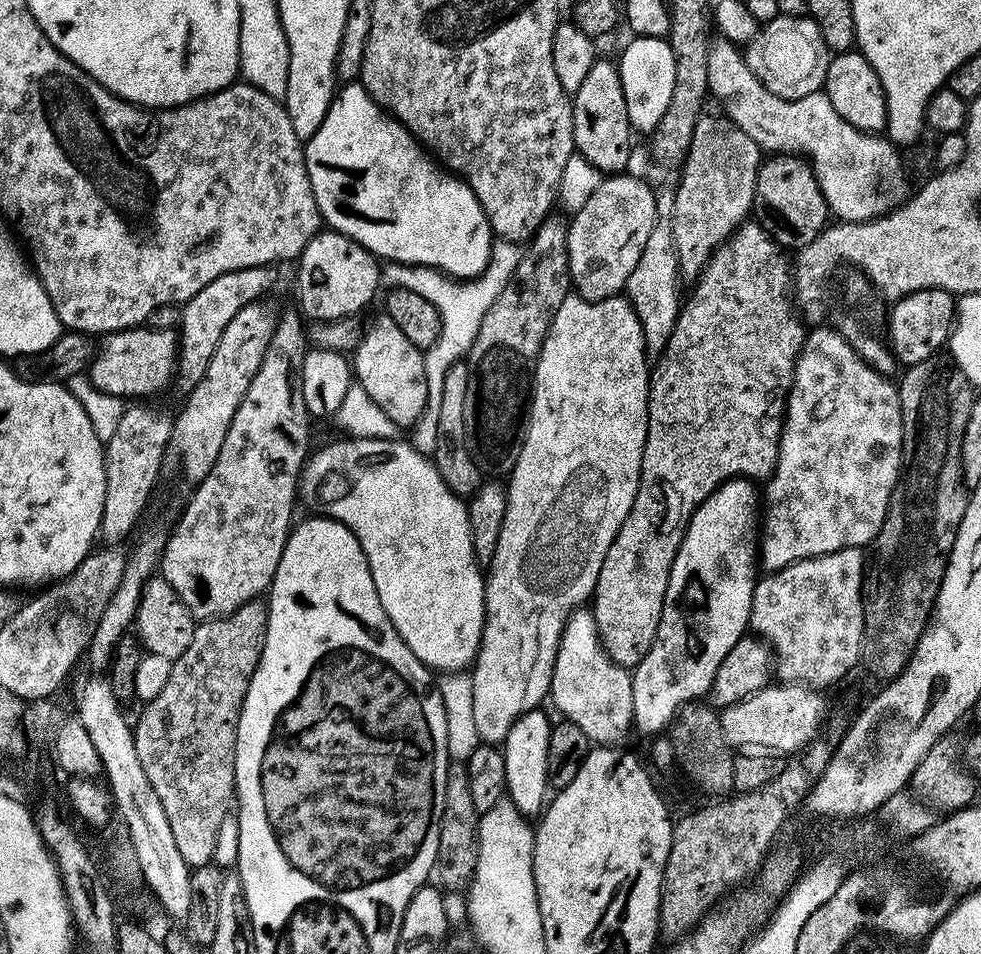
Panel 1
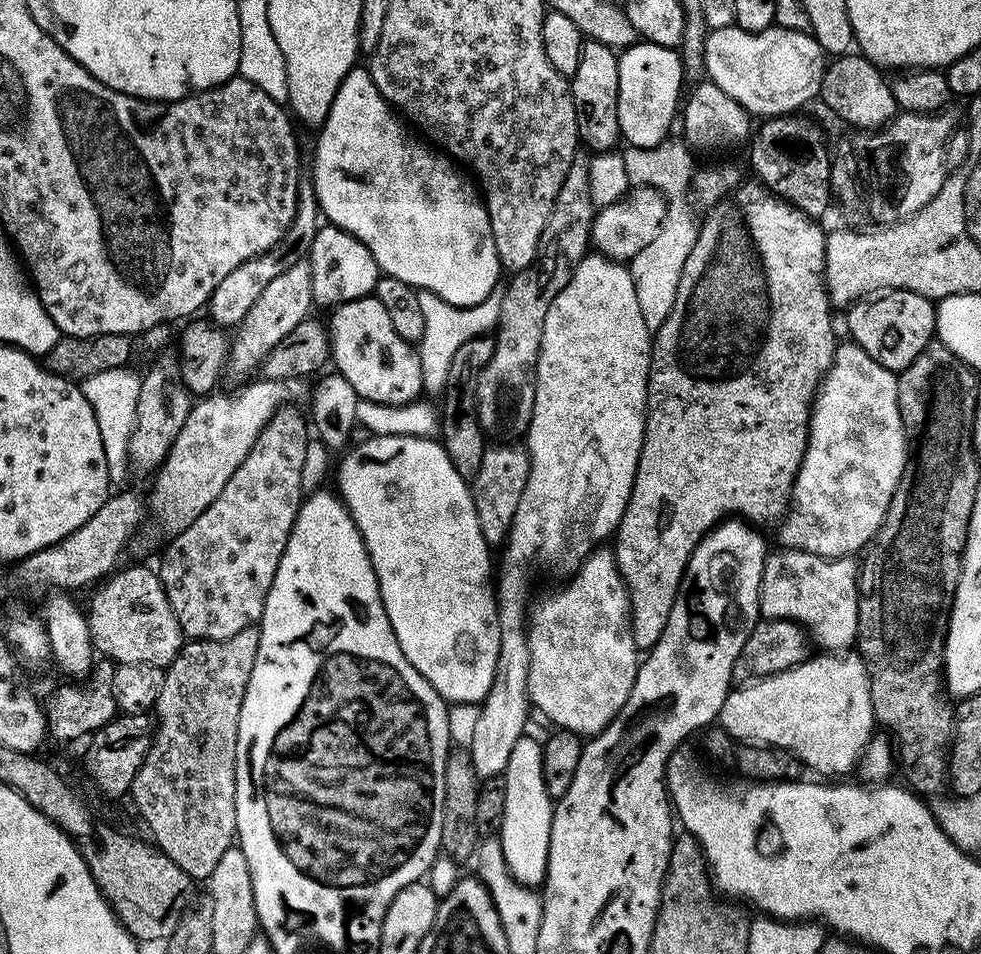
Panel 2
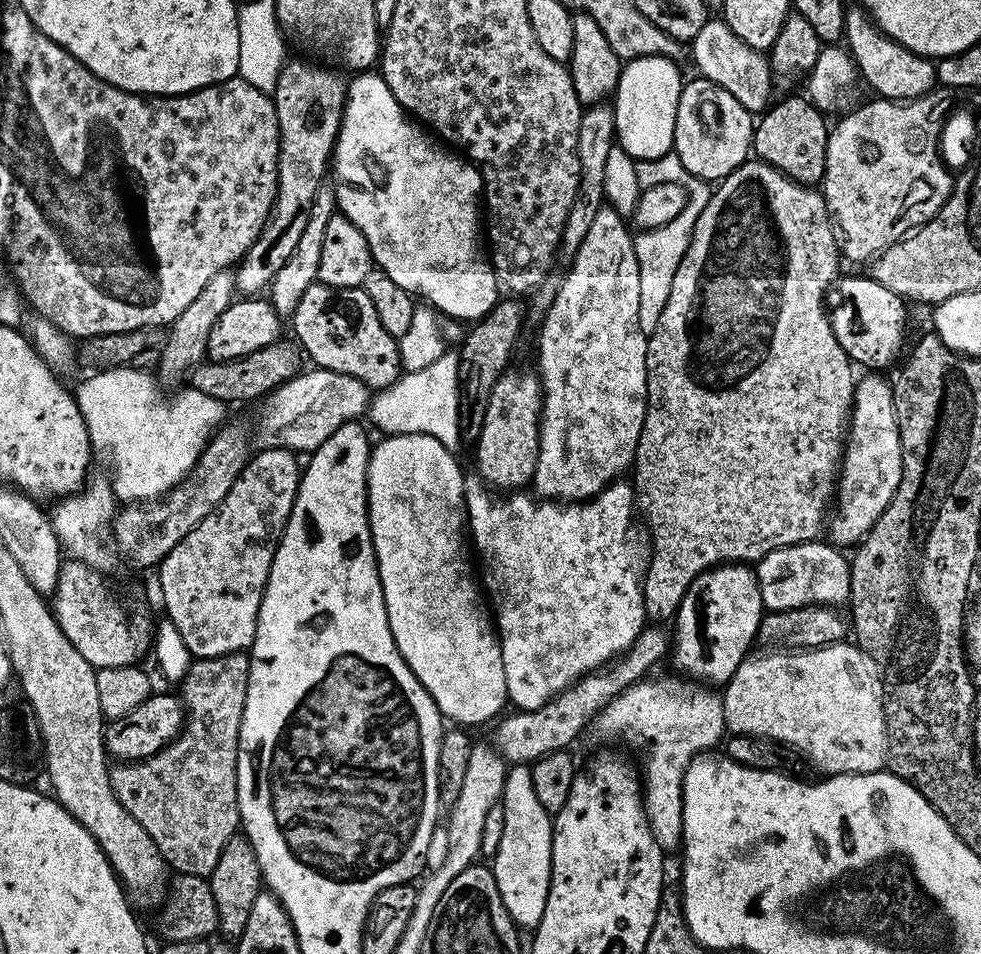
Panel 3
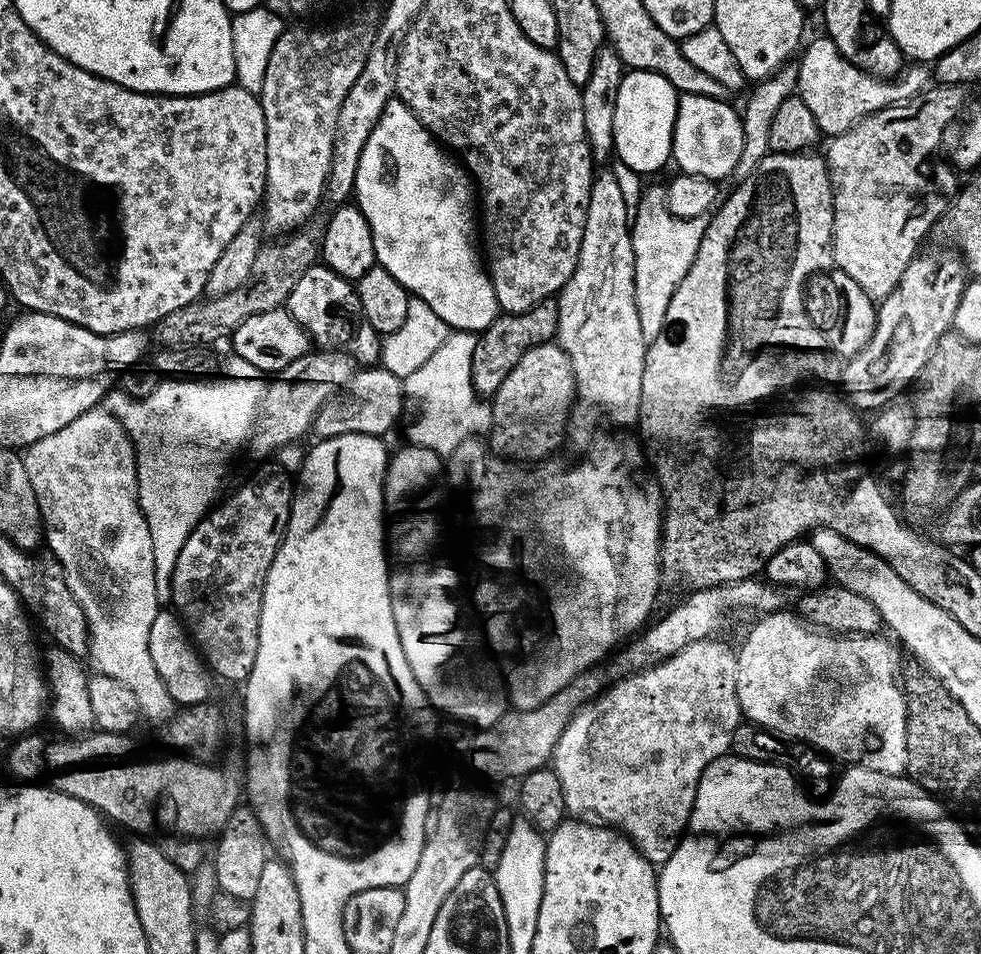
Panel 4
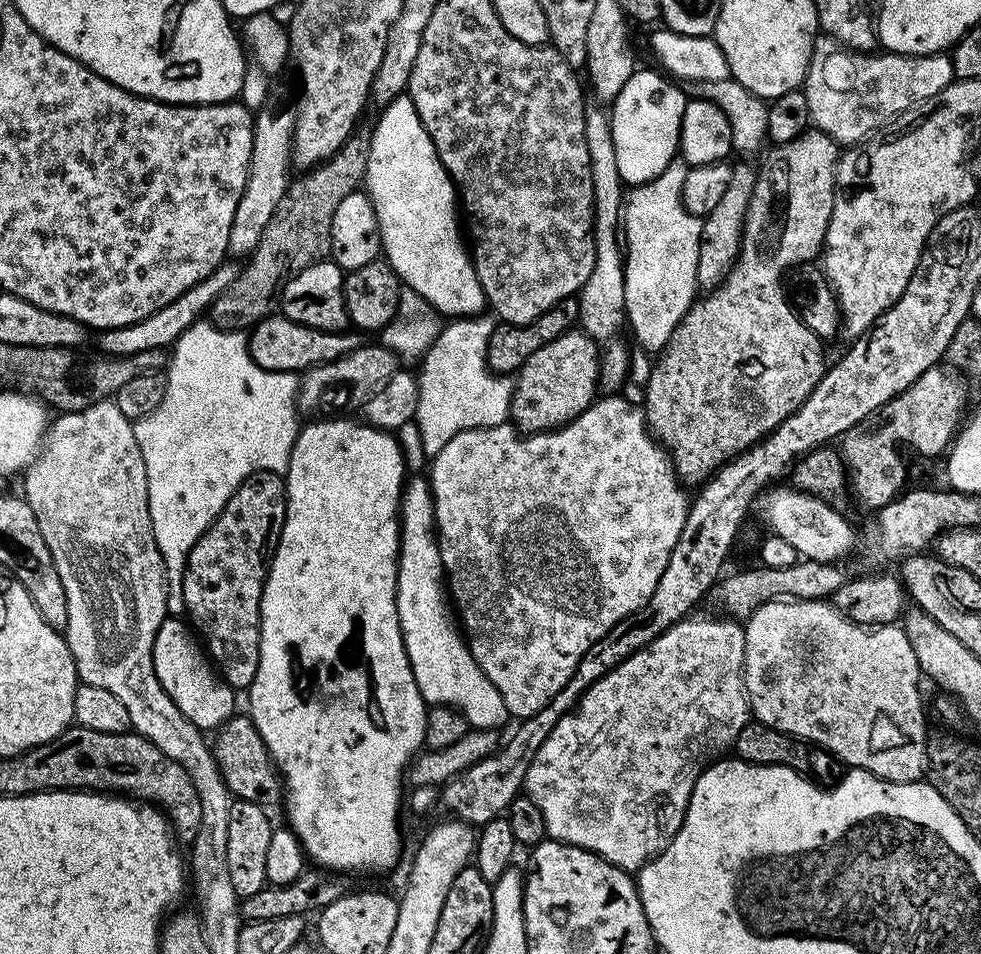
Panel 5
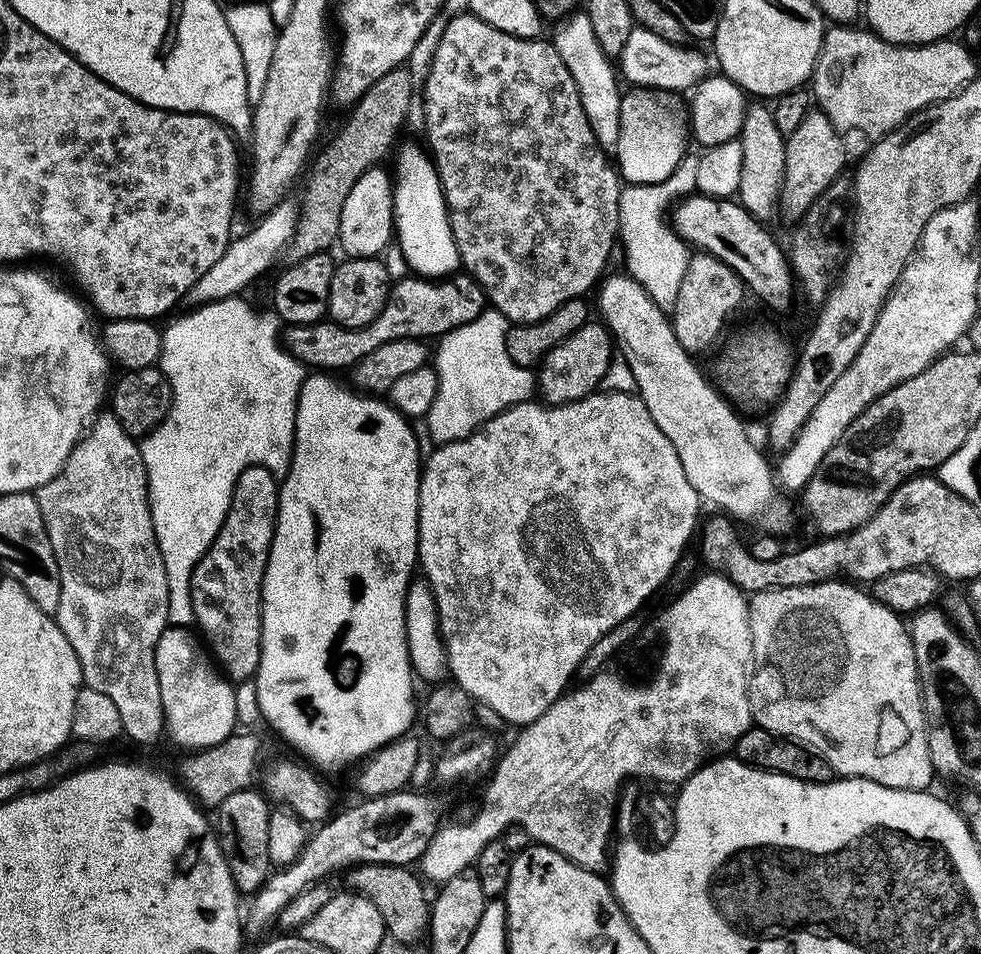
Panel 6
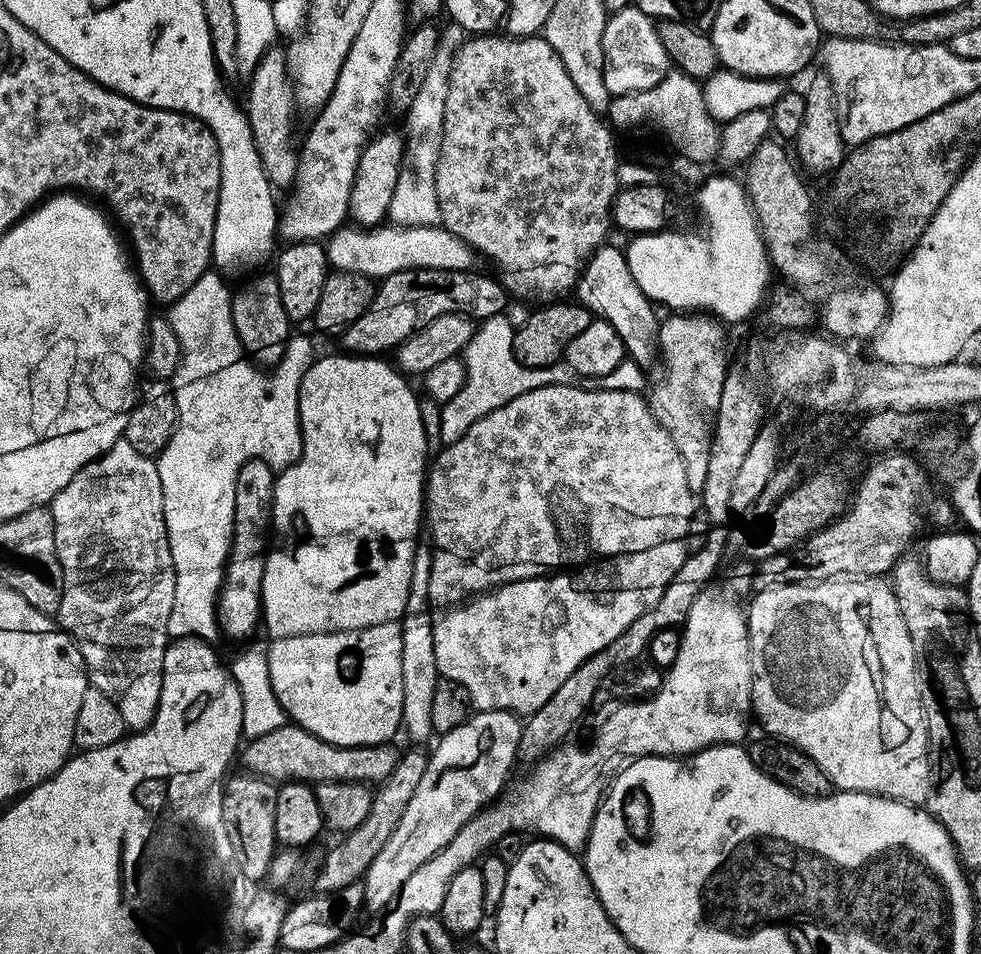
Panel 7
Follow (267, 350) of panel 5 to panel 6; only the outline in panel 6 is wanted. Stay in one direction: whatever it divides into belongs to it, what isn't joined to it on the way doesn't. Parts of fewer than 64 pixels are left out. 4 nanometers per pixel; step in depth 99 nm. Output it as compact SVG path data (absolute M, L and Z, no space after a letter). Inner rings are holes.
M409 274L391 285L386 306L382 306L382 314L378 314L378 318L374 318L374 322L361 328L347 328L346 326L338 326L333 320L325 318L317 320L315 324L292 326L287 329L286 344L292 355L297 356L300 363L309 369L336 370L332 368L345 368L345 370L351 370L358 362L362 362L362 358L366 358L366 354L374 354L374 350L378 350L378 346L386 346L386 342L394 342L398 338L424 340L429 338L428 336L442 337L466 322L474 322L474 318L478 318L478 314L482 314L485 307L486 293L484 288L467 274L453 274L437 280Z

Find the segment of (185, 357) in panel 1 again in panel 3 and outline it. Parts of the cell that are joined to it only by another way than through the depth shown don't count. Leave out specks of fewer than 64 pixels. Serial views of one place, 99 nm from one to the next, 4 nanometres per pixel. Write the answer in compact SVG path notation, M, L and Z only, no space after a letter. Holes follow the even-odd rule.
M289 59L285 63L281 72L278 74L277 86L275 92L271 95L274 102L274 110L278 118L278 130L280 131L280 153L278 154L278 186L276 187L276 200L272 203L272 215L268 221L264 223L263 230L258 234L258 238L252 243L252 247L244 253L244 259L239 261L238 267L235 269L236 290L241 297L256 298L261 295L260 292L271 285L272 279L278 274L278 270L282 270L282 266L286 266L286 258L290 258L290 254L294 254L298 242L302 238L302 230L306 230L306 222L310 219L310 210L314 206L314 194L318 194L318 186L325 183L326 173L330 168L332 158L332 149L336 147L336 135L340 133L340 118L344 114L344 101L346 99L346 80L345 77L340 77L332 68L323 68L320 64L307 64L307 59L302 60Z

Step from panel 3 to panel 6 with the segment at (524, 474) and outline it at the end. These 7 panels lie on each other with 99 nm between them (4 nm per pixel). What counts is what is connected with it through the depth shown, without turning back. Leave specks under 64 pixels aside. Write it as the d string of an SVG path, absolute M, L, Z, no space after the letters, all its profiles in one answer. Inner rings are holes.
M587 322L580 329L574 330L560 344L555 345L543 356L538 364L538 396L545 404L569 404L575 400L581 400L592 395L601 387L604 375L612 364L612 352L614 356L614 341L612 333L600 322Z

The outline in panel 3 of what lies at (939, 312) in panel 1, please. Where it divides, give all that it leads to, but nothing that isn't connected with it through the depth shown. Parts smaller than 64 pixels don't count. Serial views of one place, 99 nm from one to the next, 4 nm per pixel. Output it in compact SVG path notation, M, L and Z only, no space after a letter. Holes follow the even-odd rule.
M871 275L848 276L840 284L840 305L834 308L832 329L838 346L847 354L853 365L865 364L868 370L884 370L896 356L904 340L904 327L908 324L908 308L904 297L886 290Z

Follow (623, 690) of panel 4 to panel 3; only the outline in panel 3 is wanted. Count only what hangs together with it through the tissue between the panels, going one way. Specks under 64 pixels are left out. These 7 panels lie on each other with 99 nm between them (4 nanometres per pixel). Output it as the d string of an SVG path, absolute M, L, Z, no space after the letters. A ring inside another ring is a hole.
M650 680L633 684L620 696L599 712L594 720L596 732L604 740L612 740L615 736L624 735L632 744L645 744L648 747L648 765L642 768L642 795L644 808L648 812L648 825L652 827L654 838L665 853L681 847L684 839L684 775L690 762L699 752L707 752L717 747L716 743L726 736L724 722L724 698L719 691L708 686L697 686L692 682L680 680Z

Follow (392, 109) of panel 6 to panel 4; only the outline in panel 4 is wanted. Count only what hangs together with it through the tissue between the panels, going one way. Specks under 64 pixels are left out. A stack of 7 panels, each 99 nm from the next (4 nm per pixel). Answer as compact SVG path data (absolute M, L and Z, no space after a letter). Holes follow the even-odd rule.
M308 230L289 232L273 240L276 240L273 244L265 243L258 250L258 258L254 258L254 266L250 266L250 278L246 278L242 286L230 290L230 294L195 300L193 304L182 306L159 320L154 326L155 343L164 348L203 345L206 342L204 340L220 340L223 336L225 339L231 337L232 332L238 330L242 322L246 322L246 318L287 305L290 290L294 290L294 282L302 278L311 264L317 263L318 240Z

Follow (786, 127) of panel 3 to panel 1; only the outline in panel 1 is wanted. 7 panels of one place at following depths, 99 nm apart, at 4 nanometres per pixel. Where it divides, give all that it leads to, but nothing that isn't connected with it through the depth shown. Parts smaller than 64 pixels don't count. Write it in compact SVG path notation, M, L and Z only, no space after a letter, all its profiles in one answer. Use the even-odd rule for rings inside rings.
M768 154L761 159L754 186L755 219L785 249L799 250L814 242L830 220L828 203L816 181L811 163L795 154Z

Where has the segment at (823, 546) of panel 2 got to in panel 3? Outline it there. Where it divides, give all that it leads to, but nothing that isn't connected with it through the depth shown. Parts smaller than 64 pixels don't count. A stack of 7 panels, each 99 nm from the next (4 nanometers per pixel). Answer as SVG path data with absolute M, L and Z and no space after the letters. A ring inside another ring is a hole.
M864 374L864 376L855 381L854 391L852 393L852 410L850 413L850 423L846 433L846 443L844 446L844 454L840 461L838 469L838 483L834 488L834 508L840 511L840 516L831 517L830 520L830 532L832 528L832 537L830 537L831 543L836 546L845 546L844 544L852 544L851 546L859 545L860 541L867 536L869 530L878 522L878 518L886 510L886 506L894 498L894 494L898 490L898 482L902 482L902 450L900 449L900 431L898 430L898 422L896 421L896 411L894 410L894 402L892 401L892 386L886 379L883 380L883 375L880 374Z

